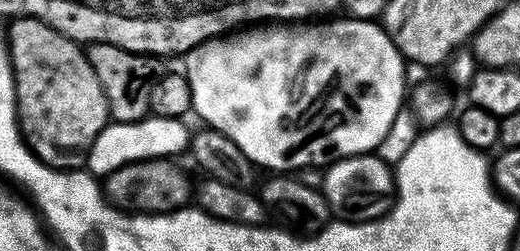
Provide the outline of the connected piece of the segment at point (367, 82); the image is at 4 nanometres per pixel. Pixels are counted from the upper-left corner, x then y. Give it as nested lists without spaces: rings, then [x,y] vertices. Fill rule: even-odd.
[[[324,19],[321,20],[319,23],[276,23],[273,24],[271,27],[256,27],[253,29],[256,29],[253,31],[253,33],[244,33],[241,32],[239,35],[232,35],[229,37],[222,37],[219,39],[213,39],[207,42],[204,42],[201,45],[198,45],[192,49],[189,49],[185,55],[183,56],[182,61],[184,61],[184,67],[182,67],[183,72],[186,77],[186,81],[188,83],[188,89],[191,97],[191,108],[193,109],[193,112],[197,113],[197,115],[204,120],[203,124],[205,126],[211,127],[212,129],[216,130],[219,133],[223,133],[225,136],[227,136],[230,140],[234,142],[234,144],[237,145],[237,147],[240,149],[242,154],[247,158],[250,164],[253,166],[260,165],[262,167],[266,167],[268,169],[274,169],[273,172],[276,173],[288,173],[291,171],[296,171],[292,169],[300,169],[303,167],[303,165],[322,165],[322,167],[328,167],[332,165],[335,161],[340,161],[342,159],[345,159],[346,157],[353,157],[356,154],[371,154],[373,150],[376,148],[375,145],[379,143],[380,140],[383,139],[384,136],[386,136],[392,125],[396,121],[396,116],[400,113],[400,61],[402,62],[402,54],[399,49],[396,48],[396,42],[393,40],[389,34],[381,31],[379,28],[376,29],[374,26],[372,26],[372,23],[369,23],[367,20],[364,19],[347,19],[348,21],[332,21],[336,19]],[[282,57],[290,57],[292,61],[294,61],[294,69],[292,71],[280,71],[280,65],[278,65],[278,69],[274,67],[276,63],[270,63],[270,59],[282,59]]]

